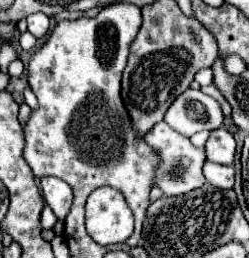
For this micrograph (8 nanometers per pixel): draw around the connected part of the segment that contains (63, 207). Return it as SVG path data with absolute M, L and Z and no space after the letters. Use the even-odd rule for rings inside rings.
M44 176L40 180L40 188L42 188L44 202L52 208L56 218L64 222L72 204L72 188L64 180L54 178L54 176Z

